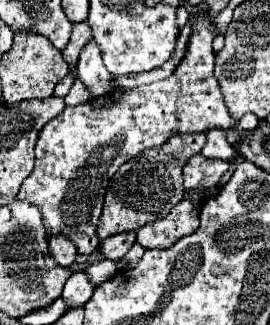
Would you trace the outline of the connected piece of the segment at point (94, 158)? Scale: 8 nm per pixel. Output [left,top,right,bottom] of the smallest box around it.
[19,16,237,256]

